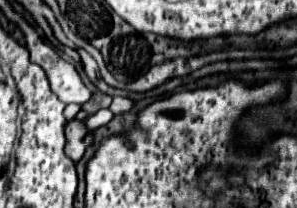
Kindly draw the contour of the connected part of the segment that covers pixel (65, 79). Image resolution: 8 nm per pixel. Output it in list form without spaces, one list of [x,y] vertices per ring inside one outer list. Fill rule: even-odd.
[[[17,16],[17,24],[25,32],[31,60],[35,60],[35,64],[39,64],[47,72],[51,90],[59,96],[59,100],[65,104],[85,104],[91,98],[91,90],[85,86],[75,66],[65,62],[53,46],[45,44],[35,32],[35,28],[25,22],[23,16]]]

